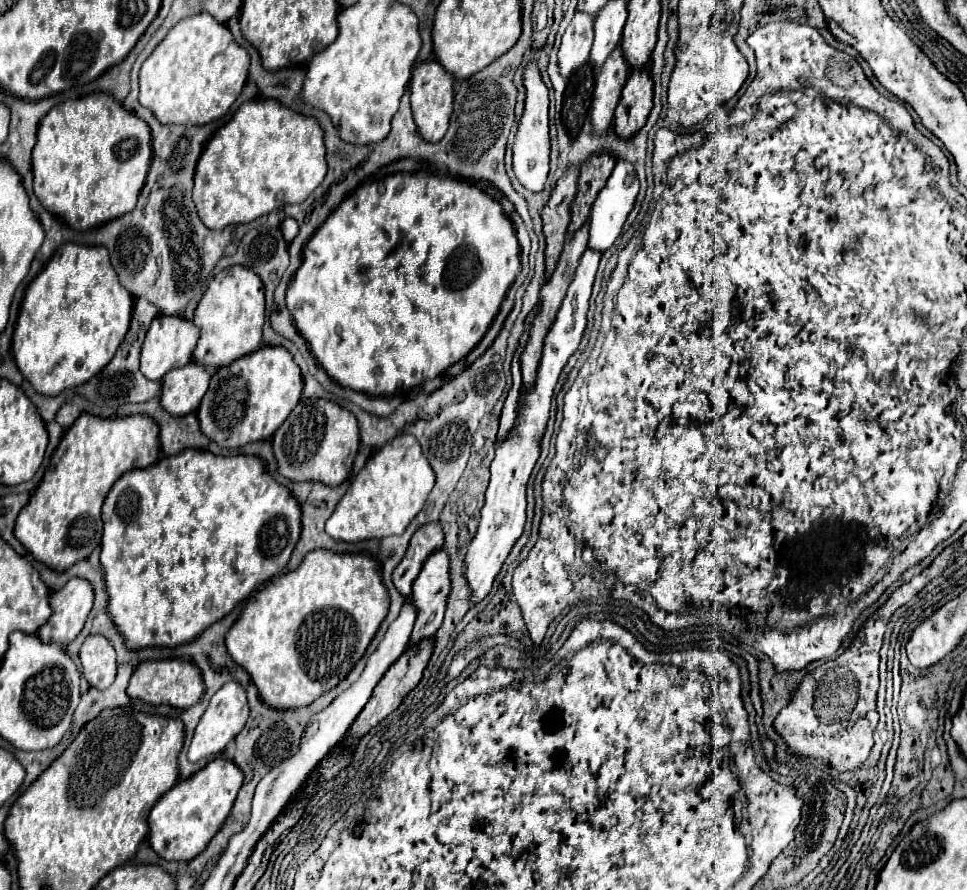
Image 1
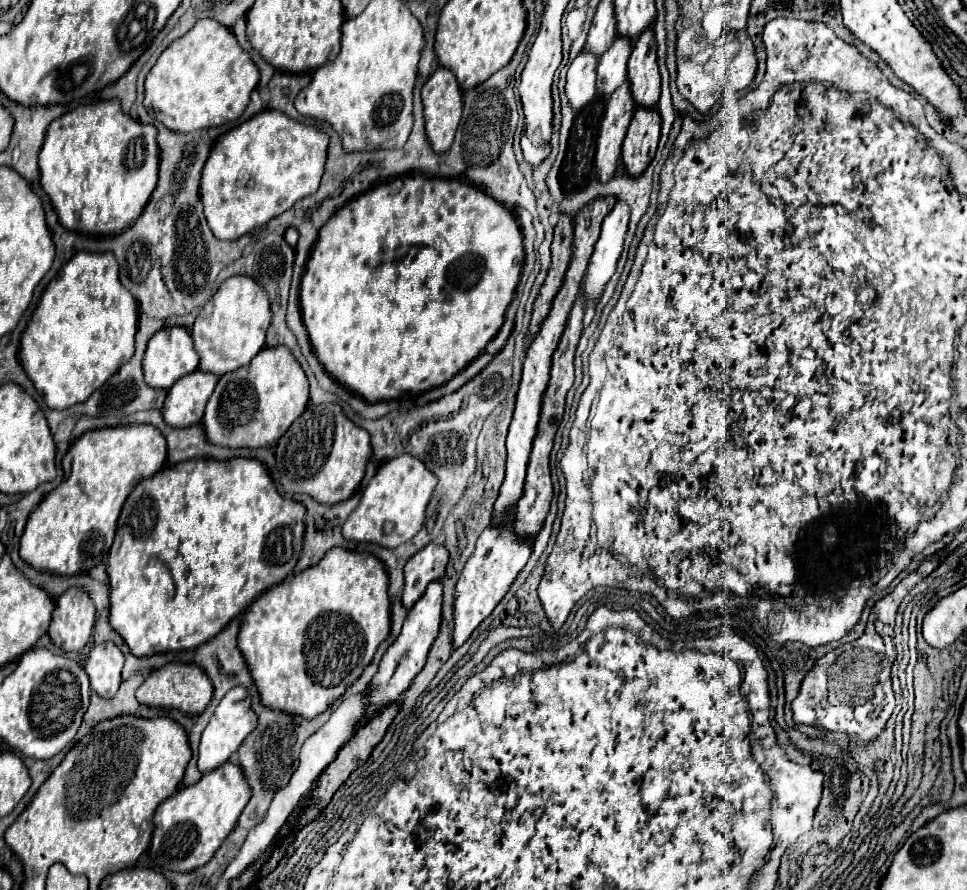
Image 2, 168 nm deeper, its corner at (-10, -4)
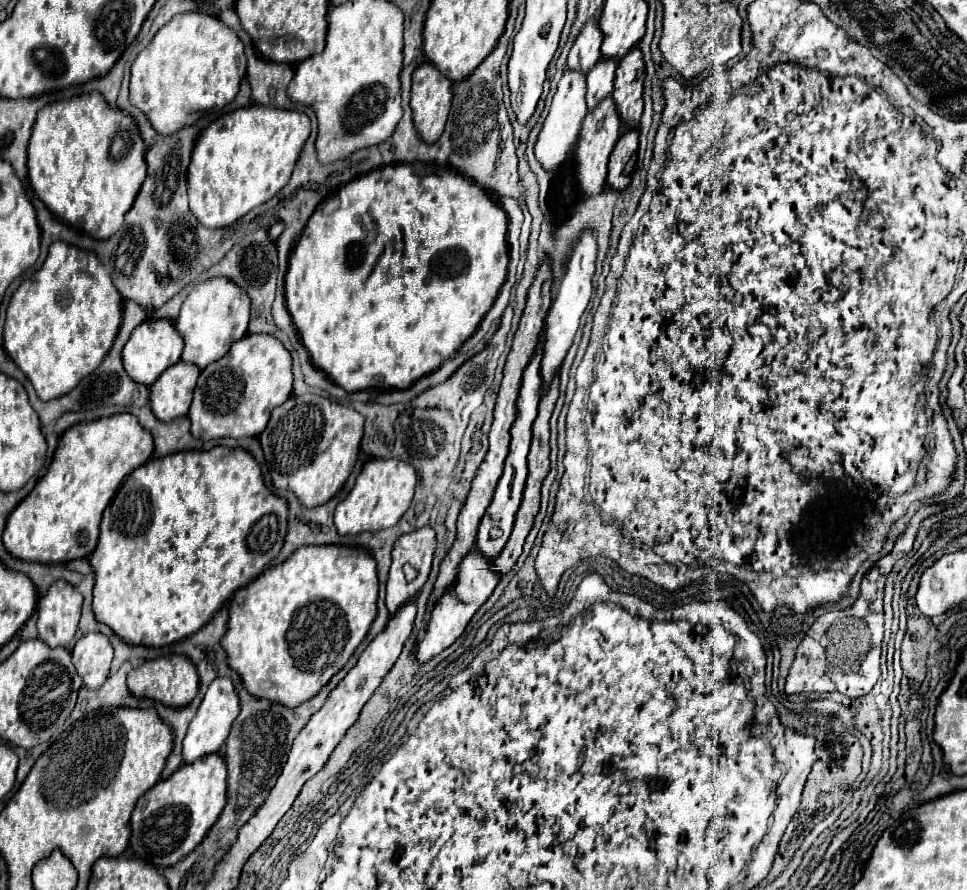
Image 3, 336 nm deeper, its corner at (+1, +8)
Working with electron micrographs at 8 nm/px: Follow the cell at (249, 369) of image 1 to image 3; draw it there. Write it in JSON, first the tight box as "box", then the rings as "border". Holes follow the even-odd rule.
{"box":[189,334,293,440],"border":[[[247,334],[235,342],[223,358],[201,370],[189,410],[191,434],[201,440],[259,436],[271,412],[291,396],[291,384],[293,372],[289,350],[273,336]]]}

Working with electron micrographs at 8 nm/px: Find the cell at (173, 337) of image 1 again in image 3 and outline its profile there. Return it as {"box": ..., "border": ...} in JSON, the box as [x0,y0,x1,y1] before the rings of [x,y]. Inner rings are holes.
{"box":[123,318,183,386],"border":[[[149,318],[143,324],[139,324],[139,328],[135,328],[129,342],[125,344],[123,366],[131,376],[131,380],[151,386],[169,366],[181,360],[181,352],[183,352],[183,338],[175,332],[173,322],[165,318]]]}

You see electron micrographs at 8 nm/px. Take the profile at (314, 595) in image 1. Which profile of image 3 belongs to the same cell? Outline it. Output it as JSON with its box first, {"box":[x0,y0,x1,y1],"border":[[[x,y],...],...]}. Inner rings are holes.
{"box":[221,544,379,706],"border":[[[323,544],[321,546],[303,546],[289,560],[285,560],[283,564],[277,564],[273,568],[267,568],[251,584],[247,584],[239,592],[235,592],[235,596],[231,600],[231,606],[229,606],[227,632],[225,632],[223,640],[221,640],[221,646],[225,648],[227,658],[229,658],[229,666],[239,672],[245,688],[255,698],[267,698],[267,700],[279,702],[283,706],[299,706],[299,704],[311,700],[331,680],[331,676],[337,674],[347,664],[347,660],[351,658],[355,648],[361,644],[361,640],[369,632],[371,622],[377,616],[377,592],[379,592],[377,566],[375,566],[373,556],[365,548],[361,548],[361,546],[323,546]]]}

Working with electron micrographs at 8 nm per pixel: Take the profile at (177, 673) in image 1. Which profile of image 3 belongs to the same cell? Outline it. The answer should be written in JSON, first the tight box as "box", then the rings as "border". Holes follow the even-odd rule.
{"box":[127,656,199,708],"border":[[[165,656],[143,662],[139,668],[135,668],[127,676],[127,686],[137,698],[151,698],[157,702],[163,702],[171,708],[181,708],[191,704],[191,700],[197,694],[199,688],[199,676],[195,672],[193,662],[187,656]]]}

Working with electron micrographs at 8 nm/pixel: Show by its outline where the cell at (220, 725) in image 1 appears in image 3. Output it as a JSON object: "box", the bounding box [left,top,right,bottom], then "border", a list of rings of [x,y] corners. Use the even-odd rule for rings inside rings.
{"box":[183,678,239,762],"border":[[[215,678],[211,682],[195,718],[189,724],[187,736],[183,740],[183,760],[185,762],[195,762],[205,754],[219,752],[223,742],[227,740],[227,736],[231,732],[231,724],[237,716],[239,716],[239,696],[237,696],[231,680],[229,678]]]}

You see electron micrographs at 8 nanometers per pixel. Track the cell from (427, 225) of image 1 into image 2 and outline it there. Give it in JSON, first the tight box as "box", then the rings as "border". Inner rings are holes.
{"box":[300,174,524,402],"border":[[[422,174],[406,176],[406,178],[397,177],[356,196],[320,228],[320,238],[310,254],[310,260],[302,276],[300,310],[302,310],[302,322],[308,330],[314,354],[318,356],[320,364],[326,368],[330,376],[334,376],[342,386],[346,386],[348,390],[352,390],[356,396],[360,396],[366,402],[392,400],[404,394],[422,394],[430,388],[446,384],[460,370],[464,370],[466,364],[478,358],[484,352],[486,344],[500,330],[506,308],[512,302],[512,296],[514,296],[514,290],[516,290],[516,284],[520,280],[520,272],[524,266],[522,240],[524,236],[516,218],[492,196],[488,196],[482,188],[476,188],[464,180],[456,180],[456,178],[446,180],[446,178],[432,178]],[[464,256],[472,256],[474,258],[472,262],[478,262],[478,264],[454,264],[454,262],[460,262]]]}

